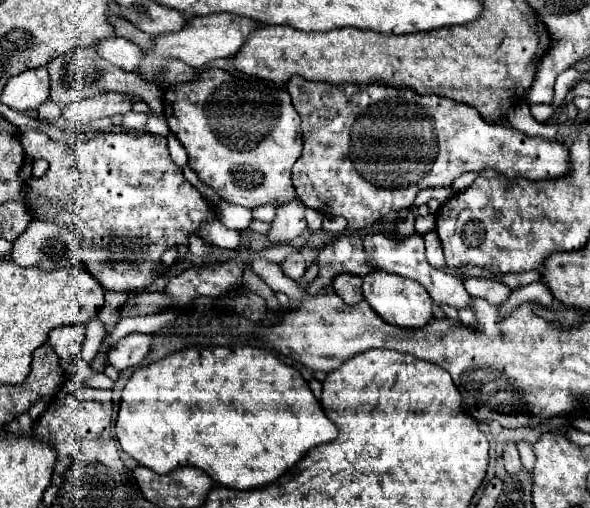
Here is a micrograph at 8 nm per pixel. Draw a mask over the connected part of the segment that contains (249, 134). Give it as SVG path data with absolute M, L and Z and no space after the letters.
M207 68L189 82L169 86L163 94L163 108L169 130L189 154L189 166L199 174L201 182L213 186L223 200L245 208L257 208L263 204L279 206L295 198L291 166L301 156L303 136L301 118L285 88L277 88L261 78L237 78L221 68Z

